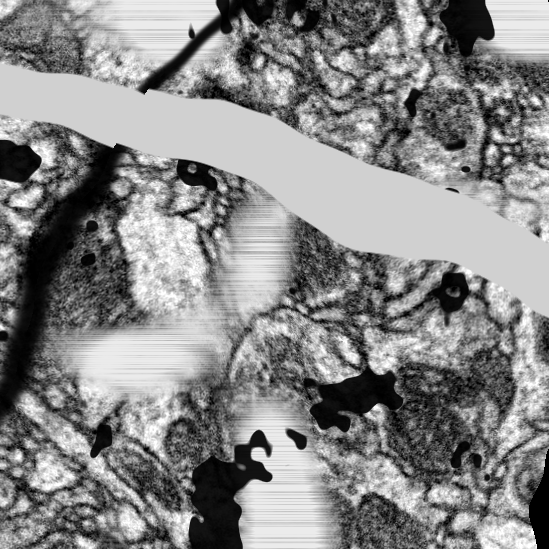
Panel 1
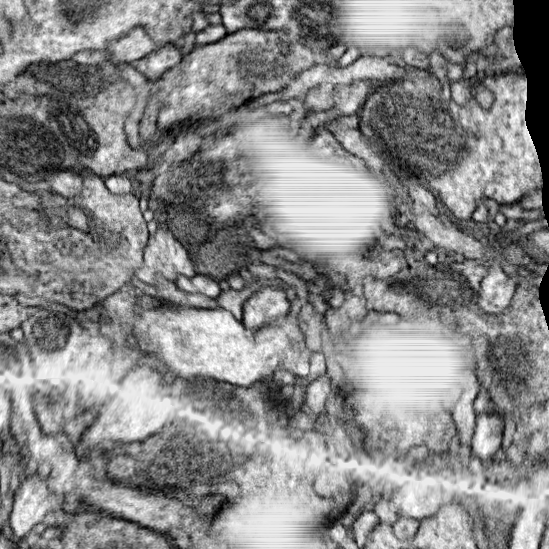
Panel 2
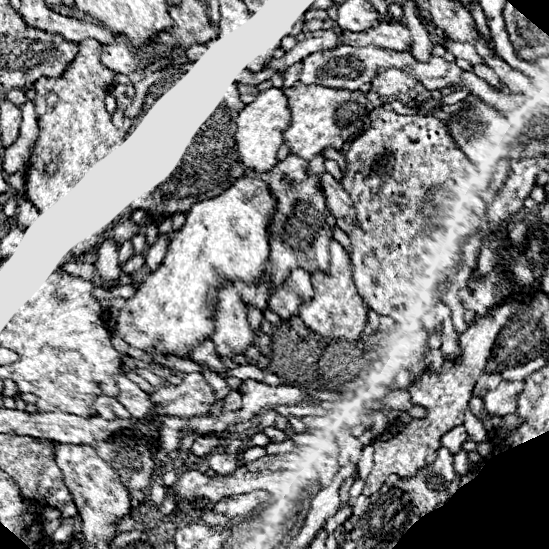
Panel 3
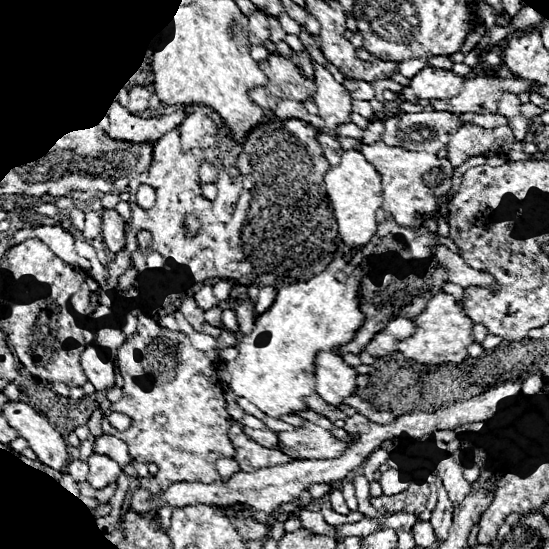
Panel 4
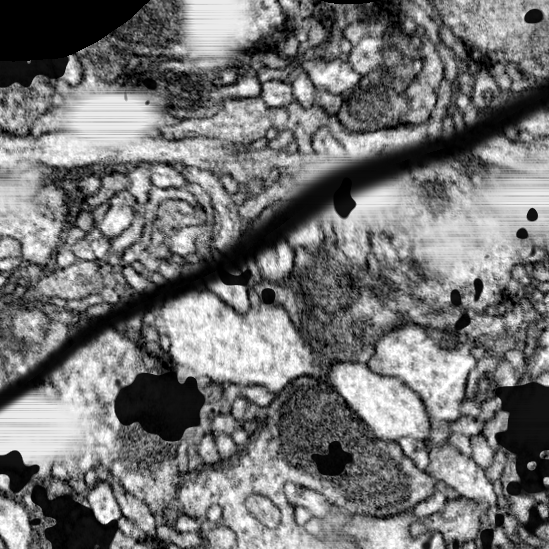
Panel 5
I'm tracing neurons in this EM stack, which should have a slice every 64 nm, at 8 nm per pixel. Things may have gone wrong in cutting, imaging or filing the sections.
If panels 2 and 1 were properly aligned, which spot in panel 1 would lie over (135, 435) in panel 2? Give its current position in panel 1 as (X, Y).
(83, 388)

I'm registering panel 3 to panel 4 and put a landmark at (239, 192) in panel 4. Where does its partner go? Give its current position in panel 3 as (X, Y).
(132, 108)

